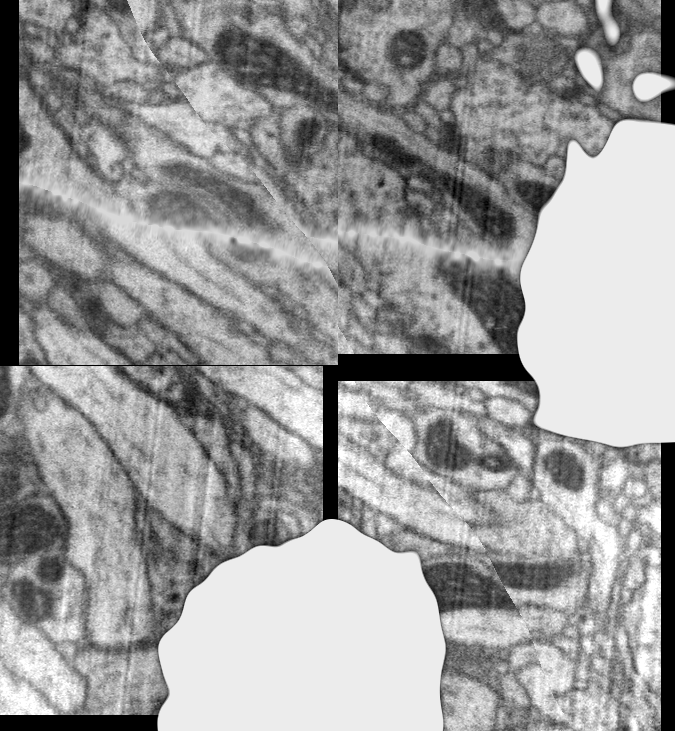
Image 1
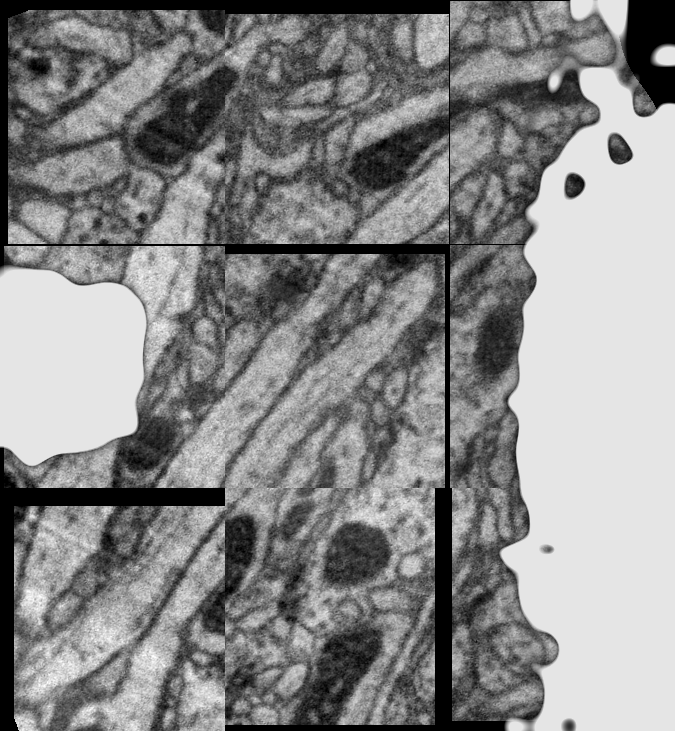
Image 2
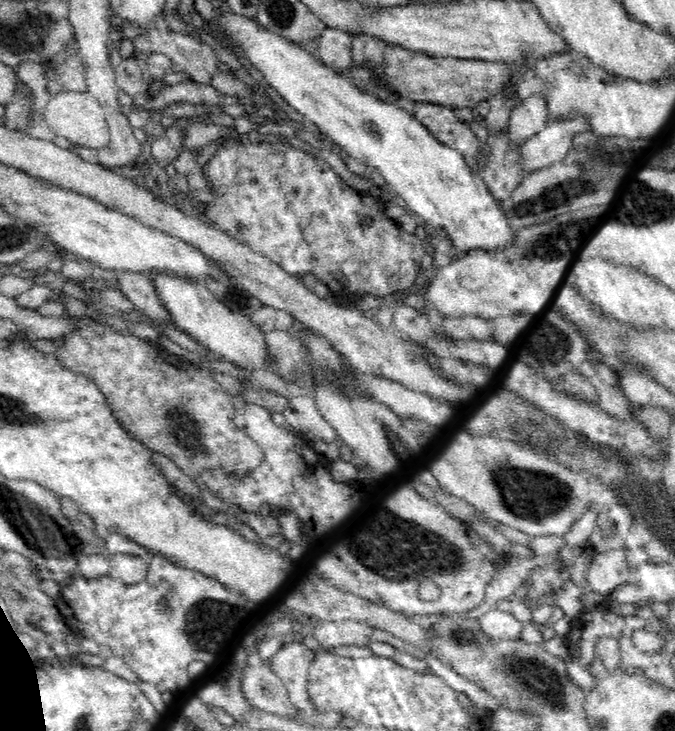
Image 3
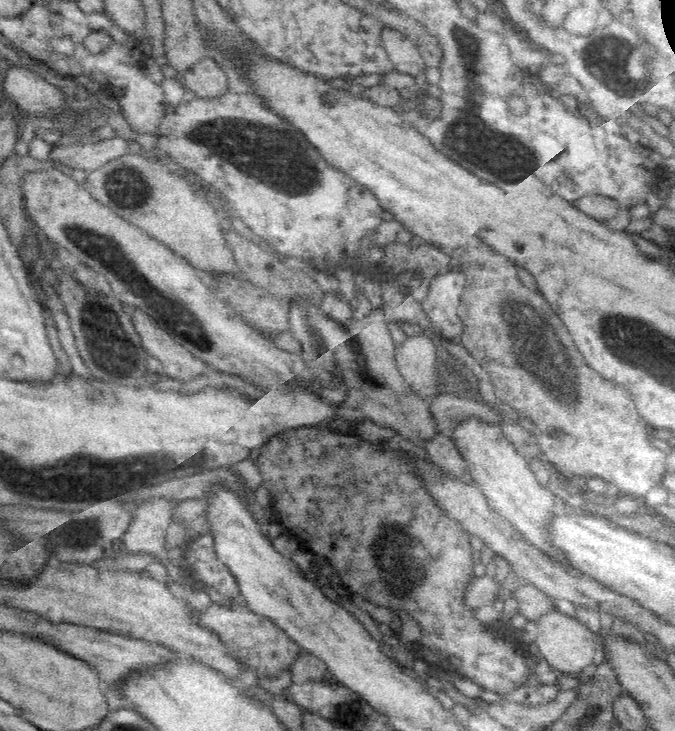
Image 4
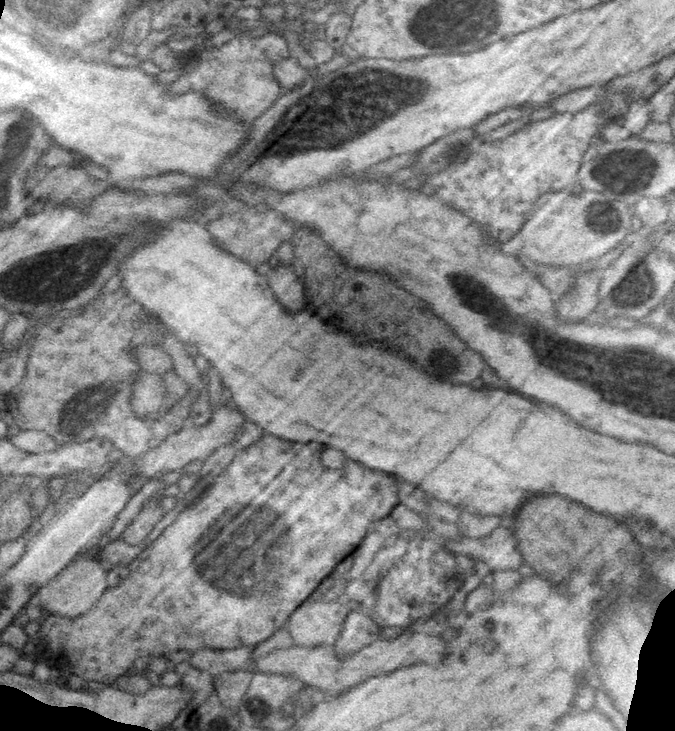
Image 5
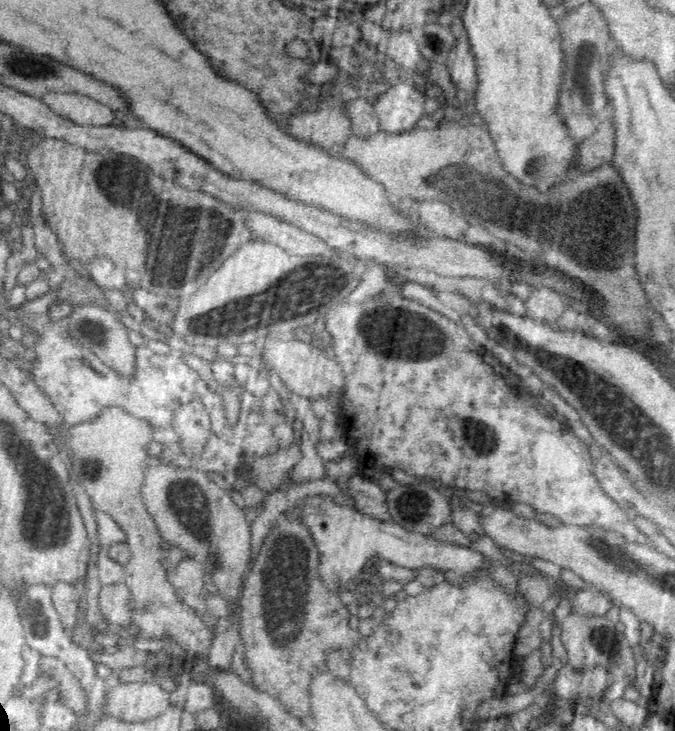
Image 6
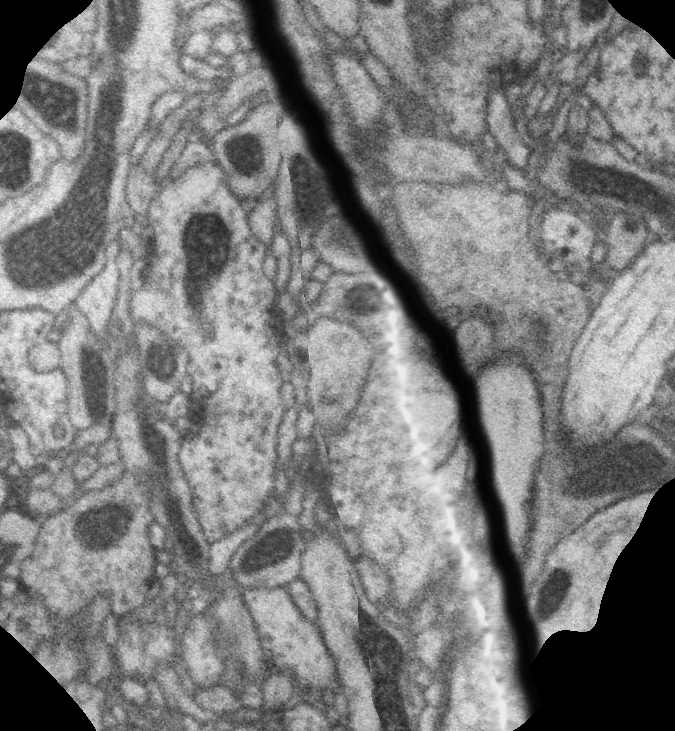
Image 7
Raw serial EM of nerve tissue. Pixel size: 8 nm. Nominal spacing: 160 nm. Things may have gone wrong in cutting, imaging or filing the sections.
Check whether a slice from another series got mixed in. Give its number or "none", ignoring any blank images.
none

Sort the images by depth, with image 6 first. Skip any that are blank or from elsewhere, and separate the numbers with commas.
6, 7, 1, 2, 3, 4, 5

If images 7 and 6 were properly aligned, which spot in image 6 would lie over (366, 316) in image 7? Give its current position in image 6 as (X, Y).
(315, 347)

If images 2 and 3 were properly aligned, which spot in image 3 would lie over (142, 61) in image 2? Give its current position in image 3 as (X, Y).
(367, 1)

